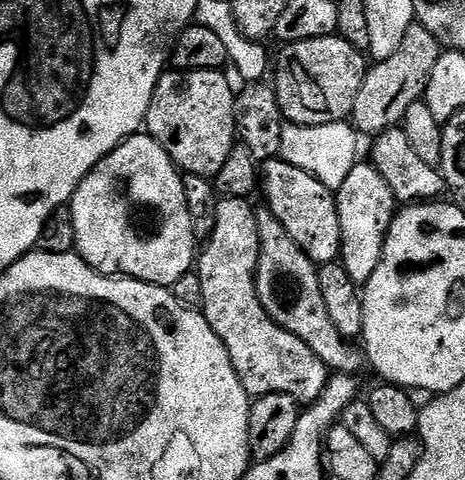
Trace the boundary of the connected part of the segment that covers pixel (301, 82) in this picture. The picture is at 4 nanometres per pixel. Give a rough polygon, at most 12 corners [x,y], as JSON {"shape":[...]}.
{"shape":[[337,35],[281,48],[272,84],[292,125],[346,121],[366,78]]}

